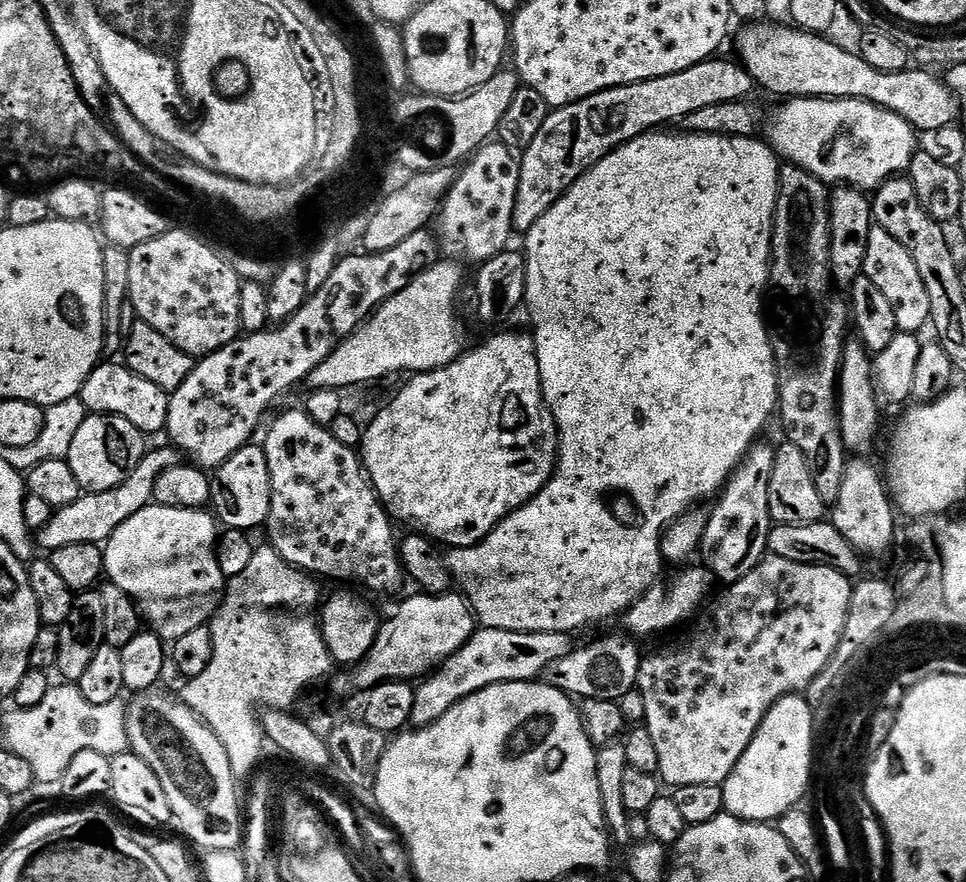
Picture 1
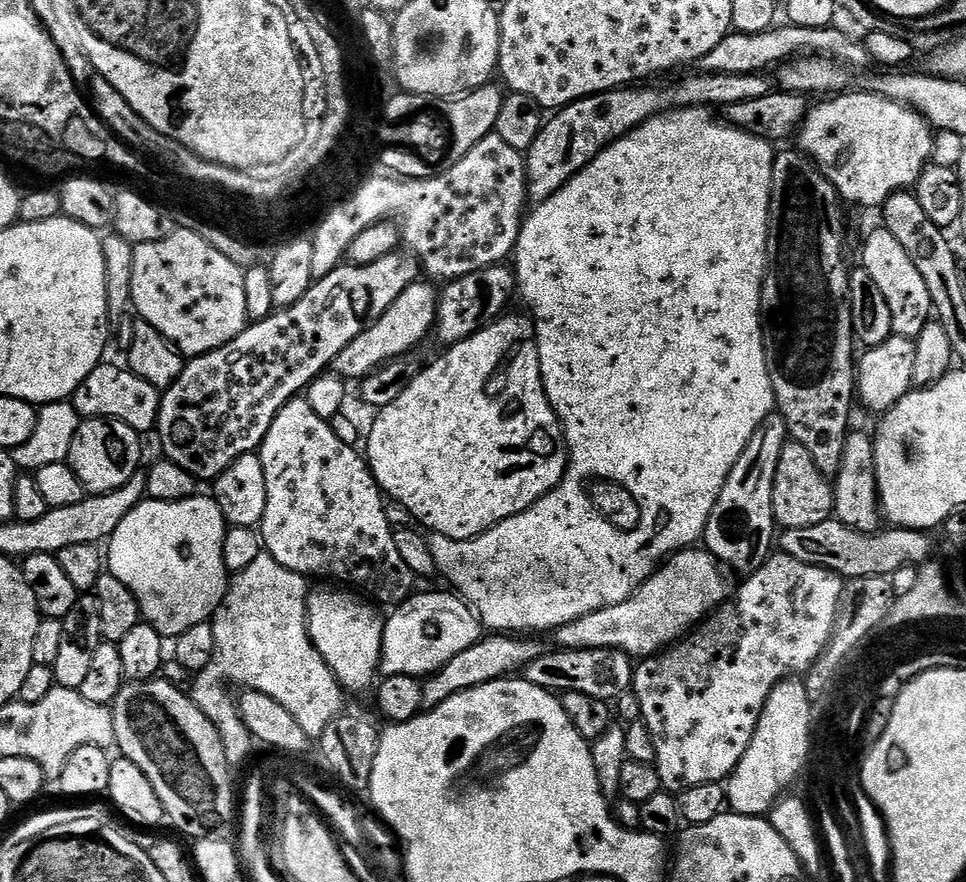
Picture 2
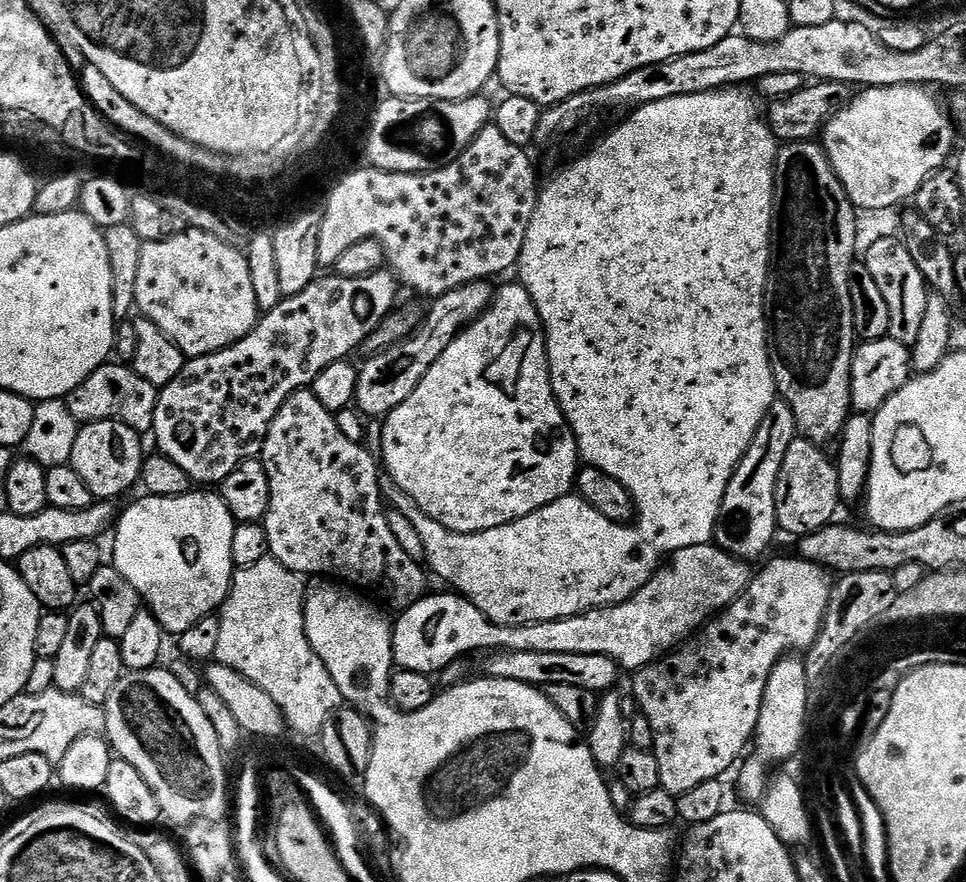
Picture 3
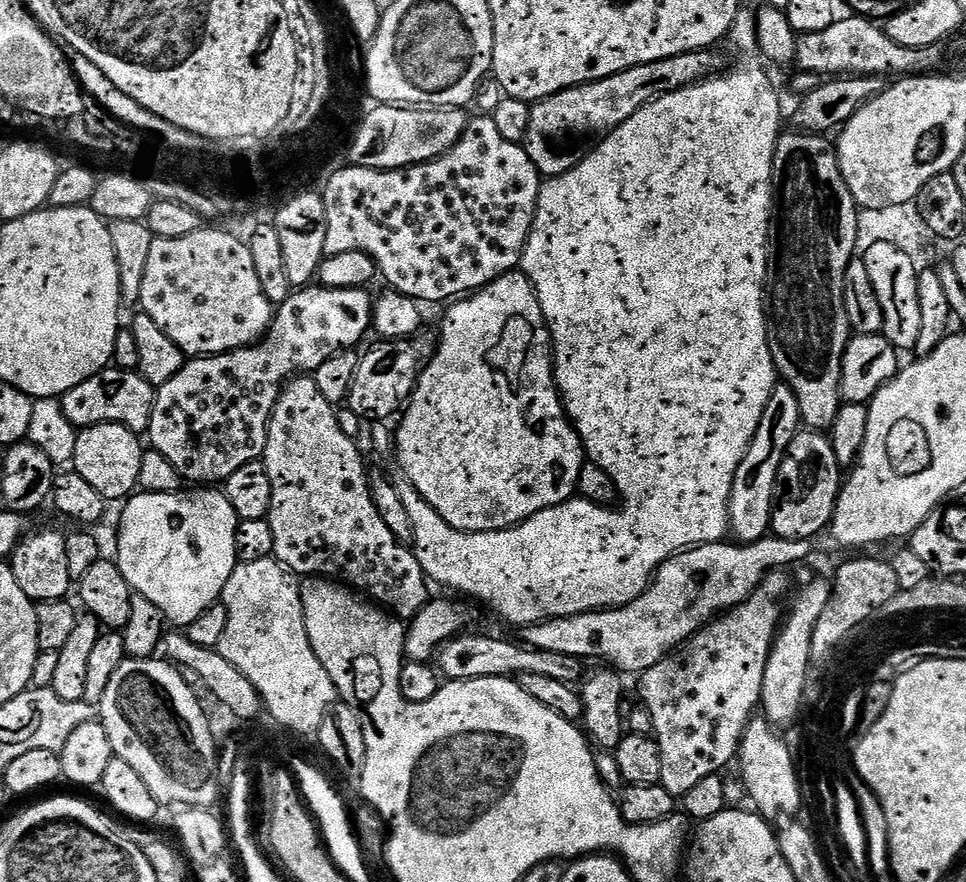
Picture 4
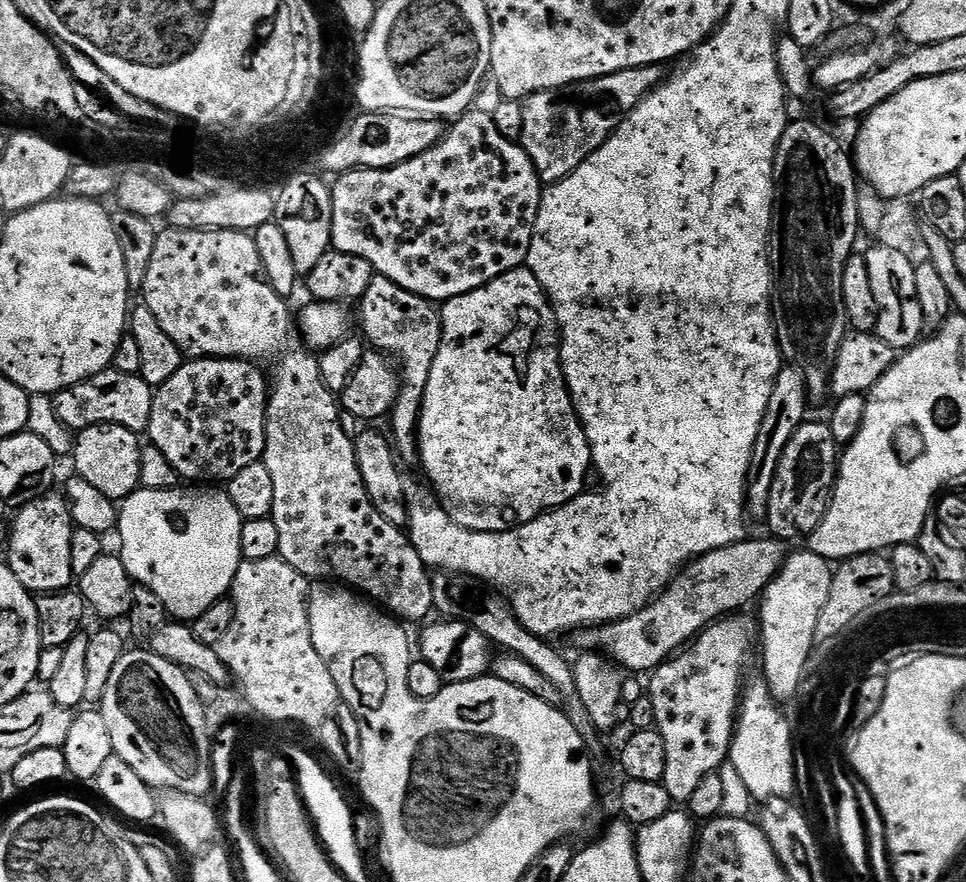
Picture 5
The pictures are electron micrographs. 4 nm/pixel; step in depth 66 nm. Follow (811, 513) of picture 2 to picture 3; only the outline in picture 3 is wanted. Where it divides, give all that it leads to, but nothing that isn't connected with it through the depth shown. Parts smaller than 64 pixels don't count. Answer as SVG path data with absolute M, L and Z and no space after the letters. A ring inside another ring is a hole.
M798 438L790 442L776 479L776 523L781 533L789 532L793 538L809 536L837 519L836 507L842 504L839 470L833 457L828 455L825 449L809 440Z

